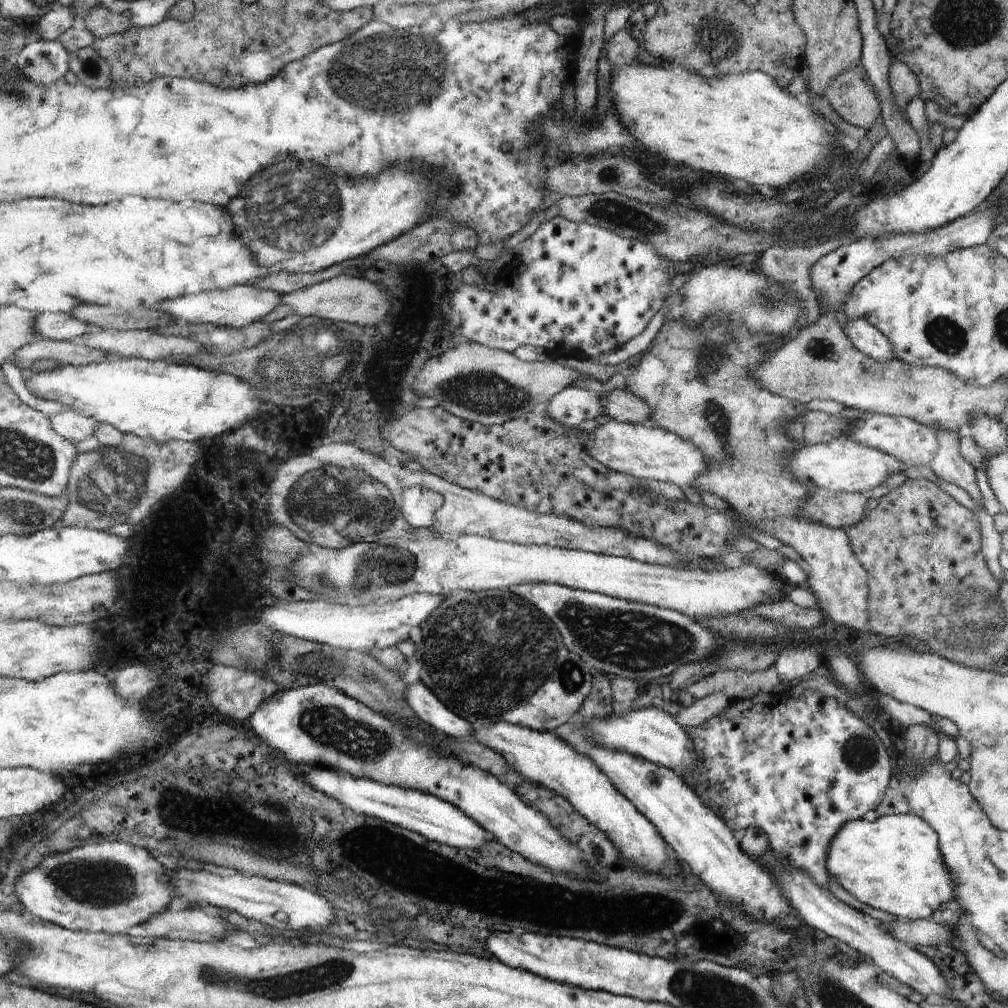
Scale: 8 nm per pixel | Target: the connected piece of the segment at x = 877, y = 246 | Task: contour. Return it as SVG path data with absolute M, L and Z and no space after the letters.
M986 205L986 212L972 210L960 219L954 219L941 227L925 233L884 235L883 237L862 237L851 244L839 246L836 250L824 255L813 266L811 279L813 289L822 306L830 305L837 310L843 304L854 285L864 278L873 268L880 266L888 259L897 259L906 255L946 256L953 250L973 247L987 242L993 230L994 216L992 207Z

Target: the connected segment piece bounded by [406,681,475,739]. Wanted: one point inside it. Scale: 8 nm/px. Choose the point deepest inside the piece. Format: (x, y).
(427, 706)

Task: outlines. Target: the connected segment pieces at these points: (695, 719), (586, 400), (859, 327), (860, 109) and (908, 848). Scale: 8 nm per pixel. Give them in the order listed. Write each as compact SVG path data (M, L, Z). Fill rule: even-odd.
M720 690L699 698L688 707L681 707L679 713L673 717L675 722L684 728L695 727L724 712L729 703L728 697Z
M574 386L566 387L561 393L555 394L549 400L546 413L567 427L577 427L582 422L606 414L600 393Z
M848 318L844 331L857 349L874 357L874 360L885 361L894 358L893 345L890 344L889 337L867 320Z
M856 68L852 71L846 71L840 77L837 77L825 91L823 97L830 99L830 104L847 123L854 124L858 128L866 128L868 130L876 118L881 114L881 103L876 100L873 94L860 78L860 69Z
M913 812L899 815L884 815L874 821L852 819L842 826L829 844L828 873L848 894L875 909L895 917L915 921L931 918L934 910L946 901L954 900L953 881L941 855L937 833L922 817Z

